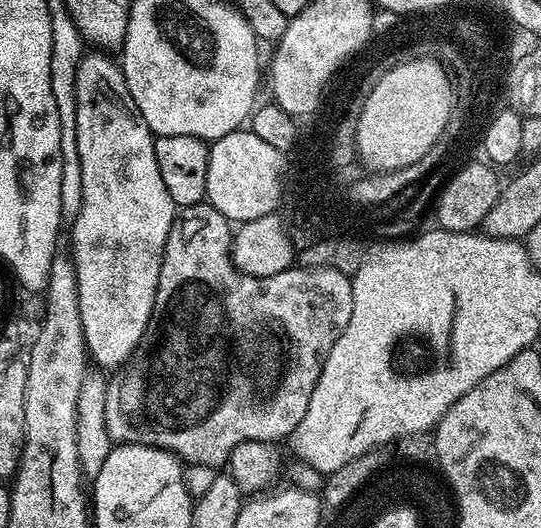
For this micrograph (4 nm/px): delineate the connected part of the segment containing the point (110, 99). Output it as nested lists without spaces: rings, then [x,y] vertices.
[[[92,51],[82,57],[76,75],[76,141],[82,170],[82,206],[71,221],[70,255],[76,266],[82,330],[88,355],[104,368],[119,369],[131,361],[148,329],[163,250],[172,224],[178,219],[178,209],[170,198],[170,190],[166,190],[166,182],[162,182],[162,170],[158,170],[158,158],[154,154],[154,133],[146,126],[126,86],[123,67],[103,56],[108,55],[103,51]]]

